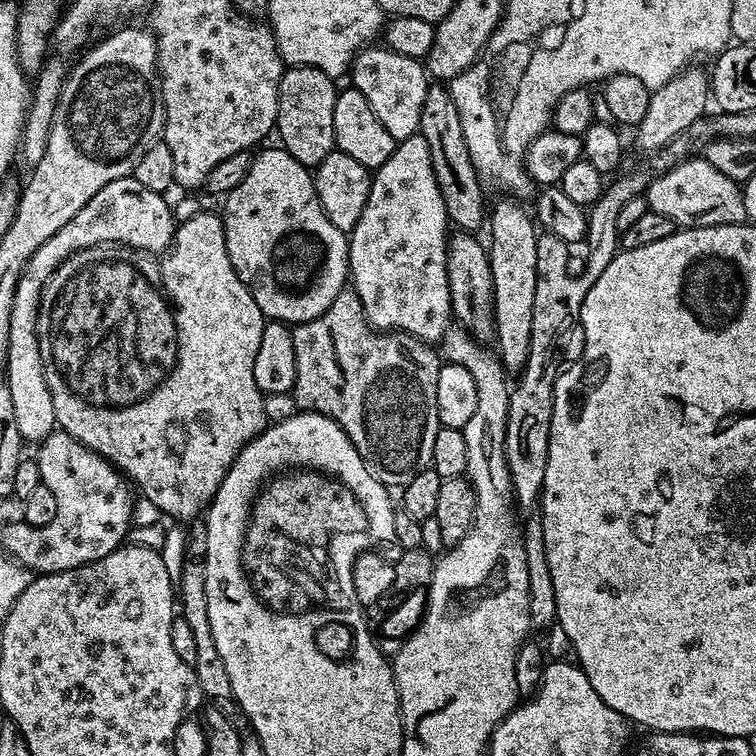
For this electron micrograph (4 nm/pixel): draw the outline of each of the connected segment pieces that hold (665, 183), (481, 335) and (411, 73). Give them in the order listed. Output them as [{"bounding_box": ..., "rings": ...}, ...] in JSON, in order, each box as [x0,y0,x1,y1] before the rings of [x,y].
[{"bounding_box":[646,159,748,228],"rings":[[[703,159],[680,160],[661,176],[652,176],[648,180],[646,195],[649,209],[664,214],[680,228],[743,224],[748,220],[743,187],[737,181],[726,178],[726,174],[714,170],[714,166]]]},{"bounding_box":[447,231,495,342],"rings":[[[455,231],[448,241],[447,252],[447,281],[450,282],[451,304],[453,310],[453,317],[461,324],[459,324],[473,339],[480,342],[486,342],[495,335],[494,324],[494,309],[492,307],[493,300],[493,278],[491,276],[490,257],[485,245],[482,245],[476,240],[475,235],[469,232]]]},{"bounding_box":[350,46,430,142],"rings":[[[369,46],[361,48],[356,57],[352,60],[350,69],[351,87],[358,90],[358,94],[366,97],[366,102],[370,102],[370,110],[378,114],[378,122],[390,130],[390,134],[398,142],[417,135],[420,131],[420,119],[422,118],[422,102],[426,102],[426,90],[430,83],[430,77],[425,65],[414,58],[406,58],[406,54],[398,54],[387,46]]]}]

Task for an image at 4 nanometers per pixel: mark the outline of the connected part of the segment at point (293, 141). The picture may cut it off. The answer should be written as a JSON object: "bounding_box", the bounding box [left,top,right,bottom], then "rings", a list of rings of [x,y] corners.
{"bounding_box":[275,66,338,166],"rings":[[[292,66],[280,79],[278,114],[275,131],[280,132],[279,143],[298,162],[315,166],[336,148],[334,138],[334,102],[338,91],[333,77],[322,74],[317,68]]]}

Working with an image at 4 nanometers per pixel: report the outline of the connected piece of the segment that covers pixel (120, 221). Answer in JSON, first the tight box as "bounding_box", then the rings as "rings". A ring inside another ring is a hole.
{"bounding_box":[6,175,178,442],"rings":[[[135,175],[123,176],[114,182],[106,182],[62,230],[56,231],[52,237],[46,238],[38,250],[24,264],[24,269],[20,271],[20,277],[14,290],[14,302],[10,310],[10,346],[8,347],[8,363],[6,365],[6,379],[10,386],[10,398],[14,400],[14,414],[18,418],[18,430],[25,441],[35,440],[40,442],[56,428],[54,418],[54,402],[50,402],[48,397],[48,387],[44,381],[44,367],[40,357],[40,344],[36,341],[36,317],[40,311],[40,295],[54,270],[72,252],[77,252],[82,248],[89,248],[95,244],[124,244],[128,248],[140,248],[144,252],[162,252],[172,243],[172,236],[178,227],[177,217],[172,217],[172,208],[164,201],[165,197],[154,190],[146,190],[142,182],[136,180]]]}

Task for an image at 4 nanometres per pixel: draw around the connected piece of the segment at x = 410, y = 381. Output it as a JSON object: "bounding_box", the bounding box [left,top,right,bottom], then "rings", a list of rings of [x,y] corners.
{"bounding_box":[292,286,442,486],"rings":[[[348,286],[318,318],[295,325],[292,337],[296,363],[294,395],[301,409],[320,412],[338,422],[368,469],[386,486],[403,486],[431,465],[434,434],[442,427],[438,418],[438,370],[442,360],[431,343],[408,332],[377,331],[364,317],[358,294]]]}

